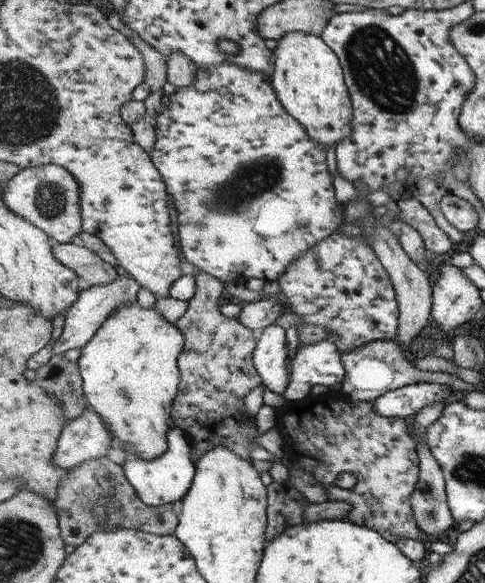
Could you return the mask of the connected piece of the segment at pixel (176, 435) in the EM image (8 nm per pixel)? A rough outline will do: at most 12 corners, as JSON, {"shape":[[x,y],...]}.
{"shape":[[180,428],[167,431],[156,459],[128,452],[124,469],[150,505],[173,504],[191,489],[195,454]]}

